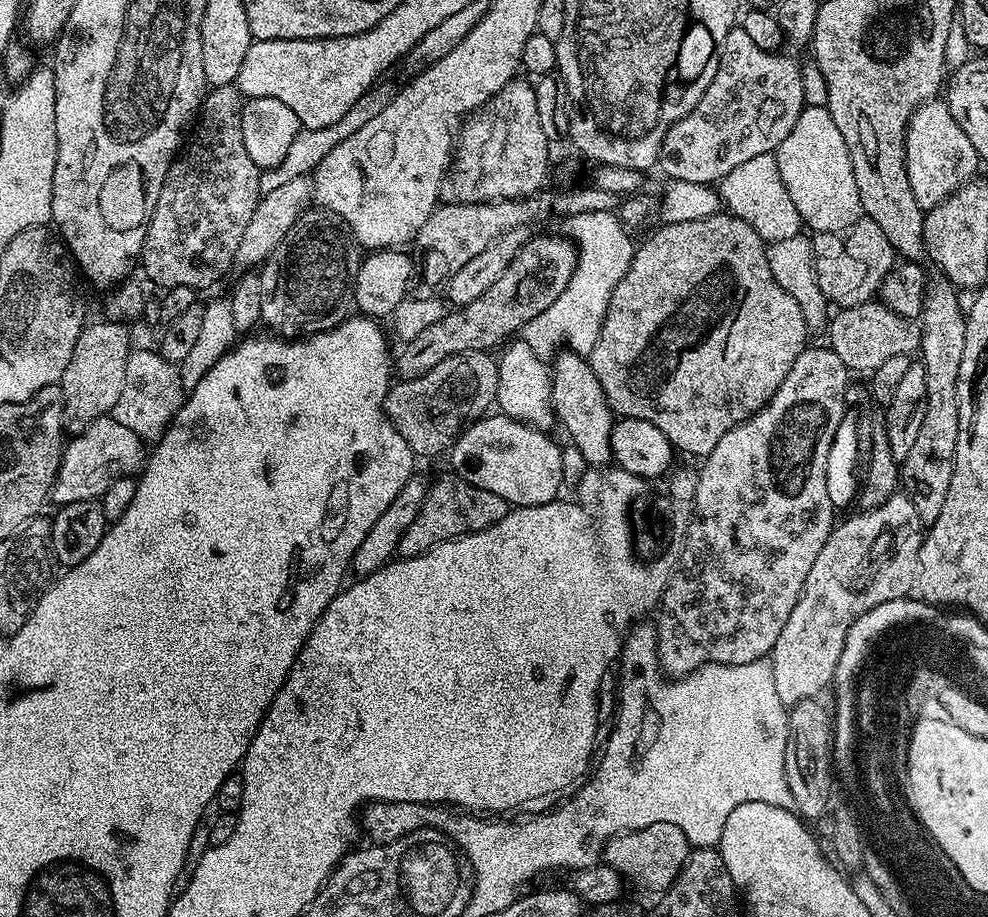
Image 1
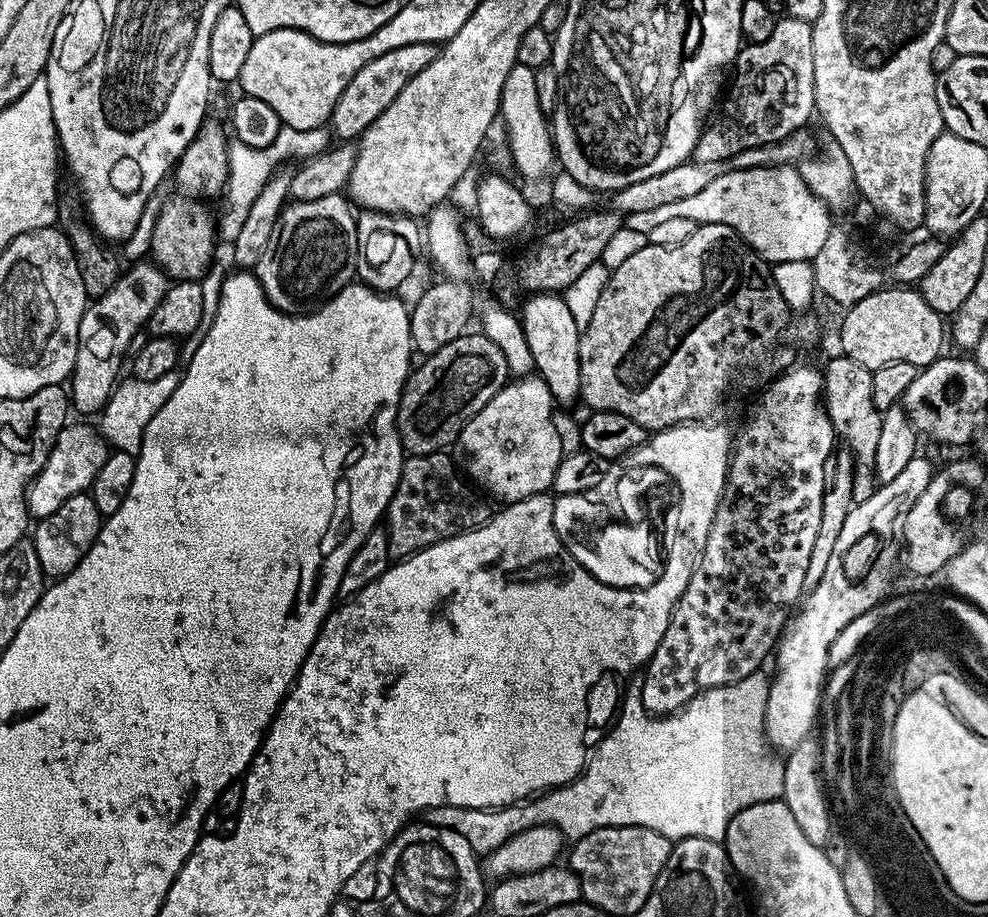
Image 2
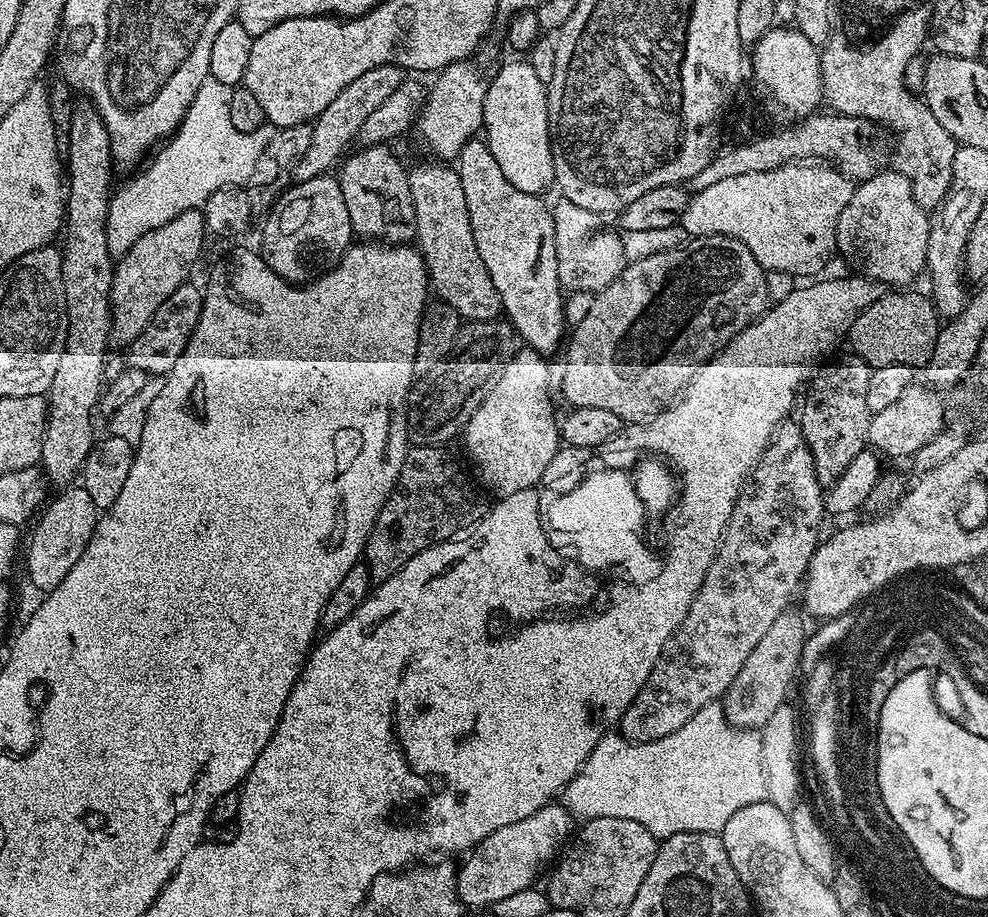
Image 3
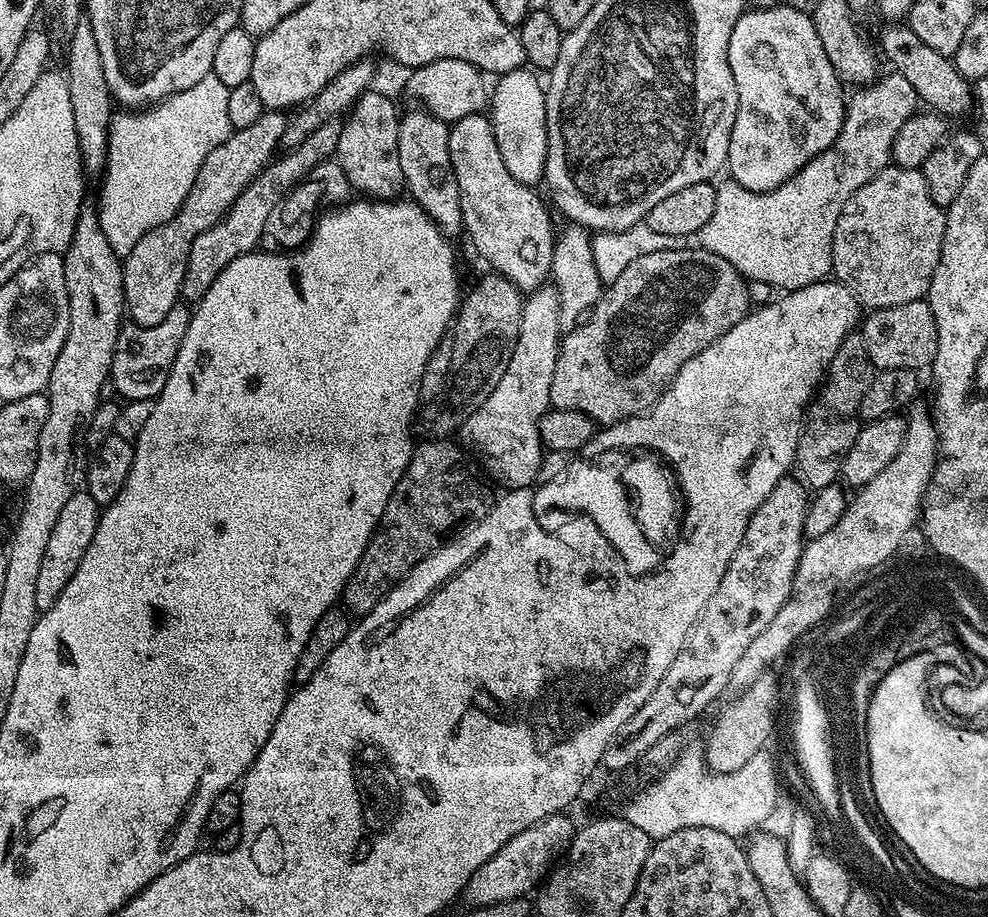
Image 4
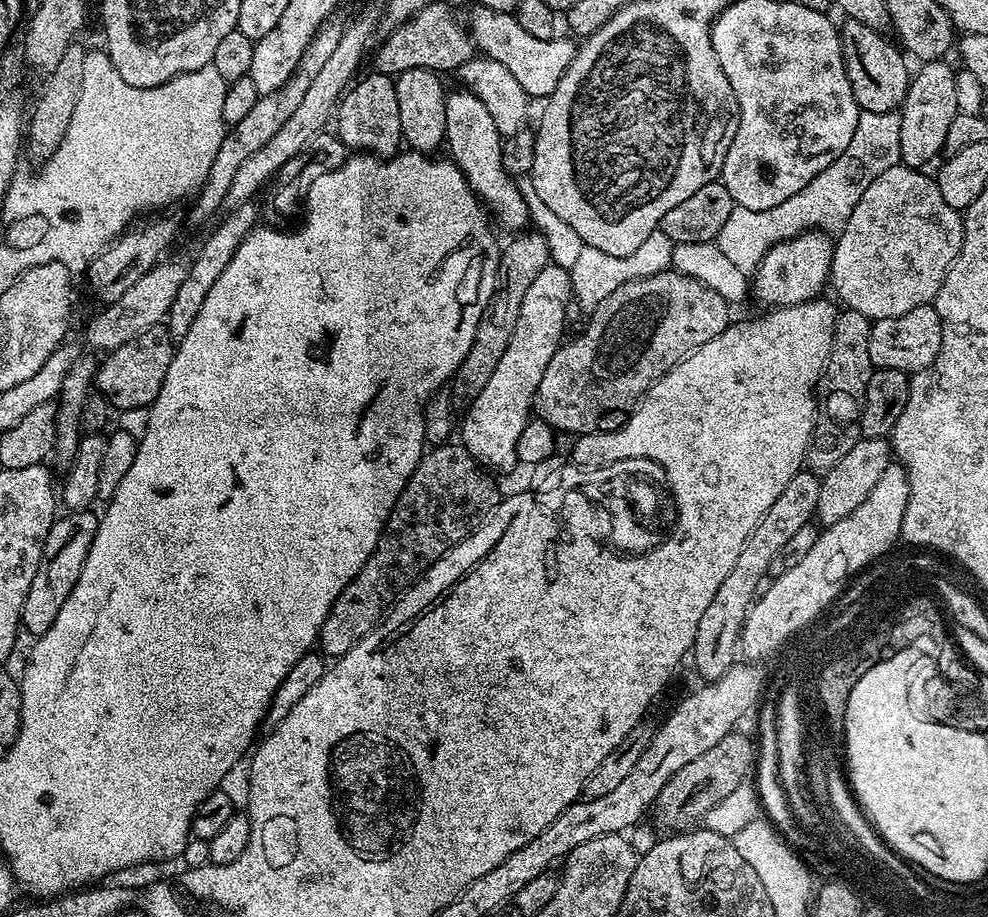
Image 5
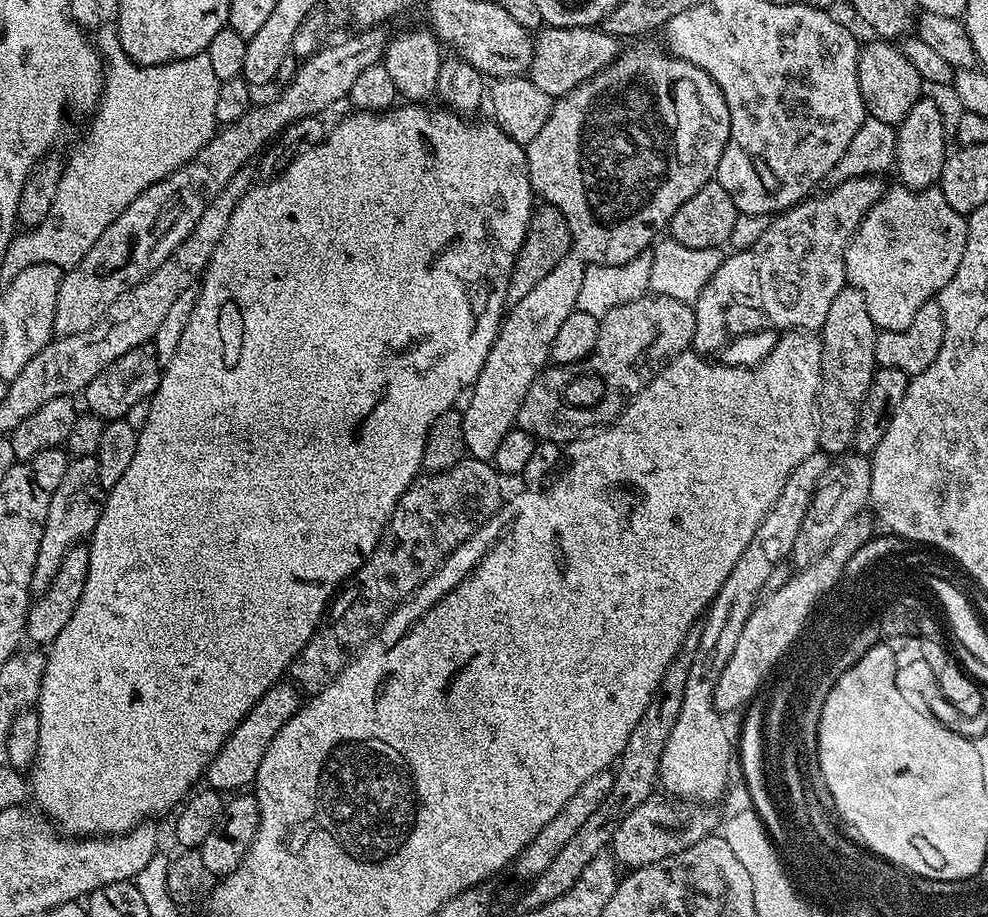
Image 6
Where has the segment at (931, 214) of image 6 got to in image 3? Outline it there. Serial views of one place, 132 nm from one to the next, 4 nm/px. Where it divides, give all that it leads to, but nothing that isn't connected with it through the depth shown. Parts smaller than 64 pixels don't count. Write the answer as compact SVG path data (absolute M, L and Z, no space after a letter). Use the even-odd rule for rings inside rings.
M885 170L869 180L859 181L852 189L850 202L842 210L836 227L836 252L853 264L855 271L869 280L885 286L908 286L926 268L926 241L930 239L930 216L918 202L914 202L912 184L902 173Z

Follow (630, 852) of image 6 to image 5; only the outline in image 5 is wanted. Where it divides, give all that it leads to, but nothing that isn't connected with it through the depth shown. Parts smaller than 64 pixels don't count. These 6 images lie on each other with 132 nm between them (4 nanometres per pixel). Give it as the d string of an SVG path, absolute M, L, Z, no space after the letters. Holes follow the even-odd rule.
M734 730L722 742L710 746L706 754L694 758L687 766L682 766L658 794L654 805L654 816L669 833L687 832L699 825L708 812L714 810L723 799L730 797L740 784L749 779L757 763L757 745L750 735L743 736L740 730Z

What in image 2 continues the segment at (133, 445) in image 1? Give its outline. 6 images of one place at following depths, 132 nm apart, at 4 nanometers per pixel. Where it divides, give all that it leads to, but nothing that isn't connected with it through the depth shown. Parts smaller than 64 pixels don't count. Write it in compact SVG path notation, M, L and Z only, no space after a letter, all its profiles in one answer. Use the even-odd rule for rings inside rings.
M69 423L58 434L50 454L46 458L46 466L42 466L39 474L32 479L26 489L26 503L29 517L37 521L45 520L66 498L79 492L88 492L92 487L98 470L102 470L102 462L106 462L110 445L95 427L88 424Z

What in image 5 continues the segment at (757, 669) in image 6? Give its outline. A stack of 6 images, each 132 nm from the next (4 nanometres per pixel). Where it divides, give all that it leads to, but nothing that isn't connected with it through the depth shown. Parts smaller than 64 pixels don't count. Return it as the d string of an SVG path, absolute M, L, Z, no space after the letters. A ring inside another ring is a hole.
M891 462L878 478L874 490L866 500L850 514L827 525L819 533L814 546L810 547L798 566L791 567L781 577L773 579L757 595L744 629L740 632L739 651L749 661L761 662L768 655L780 652L784 637L793 637L801 628L812 623L817 616L827 613L828 607L848 588L857 574L865 571L879 556L896 547L898 532L903 530L906 506L909 504L909 478L904 465ZM769 587L769 588L768 588ZM768 588L768 589L767 589ZM837 595L837 598L836 598Z

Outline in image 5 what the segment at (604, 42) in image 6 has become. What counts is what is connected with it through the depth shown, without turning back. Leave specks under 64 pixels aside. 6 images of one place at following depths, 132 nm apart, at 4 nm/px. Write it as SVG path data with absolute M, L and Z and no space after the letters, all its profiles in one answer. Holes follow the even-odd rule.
M473 7L472 24L470 23L470 35L472 43L483 55L494 58L518 78L518 86L528 92L529 97L547 98L558 86L562 74L570 66L572 59L576 57L577 41L572 38L563 40L543 40L534 38L522 26L518 26L515 15L510 12L495 12L489 8Z

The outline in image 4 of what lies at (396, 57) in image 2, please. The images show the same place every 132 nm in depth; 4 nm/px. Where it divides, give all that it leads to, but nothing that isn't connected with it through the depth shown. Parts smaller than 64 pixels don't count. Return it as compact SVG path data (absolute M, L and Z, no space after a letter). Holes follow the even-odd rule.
M339 119L328 120L318 130L309 132L302 146L287 149L277 155L238 194L238 198L228 207L228 212L218 223L210 226L198 238L194 238L194 246L190 246L190 258L186 262L186 274L182 278L180 287L181 297L188 302L198 302L214 286L214 278L234 262L234 258L245 256L259 245L262 234L266 230L266 222L270 214L276 209L292 189L307 180L310 170L318 166L318 162L333 159L336 155L336 143L342 134L342 123Z

